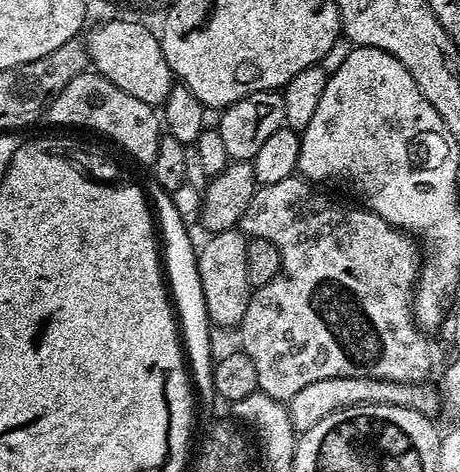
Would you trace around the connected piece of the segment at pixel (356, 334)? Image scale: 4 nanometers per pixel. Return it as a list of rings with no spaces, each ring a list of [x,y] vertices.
[[[295,175],[288,179],[280,179],[280,183],[268,183],[258,185],[252,195],[251,202],[245,208],[240,222],[240,229],[247,238],[267,237],[279,249],[282,256],[282,270],[266,286],[255,288],[250,294],[248,311],[244,311],[244,319],[240,326],[242,332],[241,352],[256,363],[256,379],[259,390],[267,393],[272,399],[289,403],[296,391],[303,390],[310,383],[316,383],[318,379],[332,379],[340,375],[352,375],[353,377],[371,377],[372,379],[392,379],[393,381],[424,381],[430,373],[430,345],[426,342],[427,334],[418,328],[414,322],[414,310],[412,308],[412,286],[415,284],[420,268],[420,249],[415,238],[409,233],[390,225],[380,215],[371,213],[365,207],[349,209],[330,197],[321,193],[321,188],[315,187],[310,181],[301,175]]]

